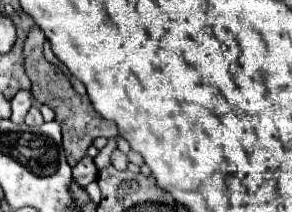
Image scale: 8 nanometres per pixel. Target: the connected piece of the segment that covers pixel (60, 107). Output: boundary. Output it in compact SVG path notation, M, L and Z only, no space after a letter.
M33 27L25 39L25 47L23 47L23 63L25 63L25 73L31 79L31 93L35 97L35 101L49 105L55 111L55 121L61 125L61 133L63 133L63 147L67 151L67 161L73 167L75 163L79 163L85 157L87 147L91 145L91 141L95 137L117 137L117 125L113 121L103 119L91 105L91 101L87 97L81 97L75 93L75 89L71 87L69 79L65 73L61 73L55 65L51 65L45 57L43 57L43 41L45 35L39 27Z

